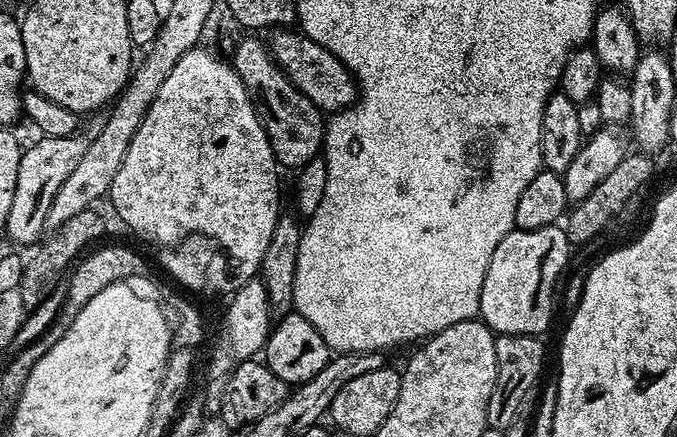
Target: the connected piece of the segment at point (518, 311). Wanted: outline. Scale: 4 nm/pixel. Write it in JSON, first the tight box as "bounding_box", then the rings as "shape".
{"bounding_box":[479,224,570,337],"shape":[[[551,224],[538,230],[513,230],[498,242],[498,250],[494,250],[494,258],[490,258],[490,266],[486,270],[486,278],[482,282],[482,298],[480,299],[479,319],[483,320],[493,333],[506,335],[522,335],[539,337],[552,324],[552,287],[560,276],[560,271],[568,264],[568,248],[570,241],[563,227]]]}

